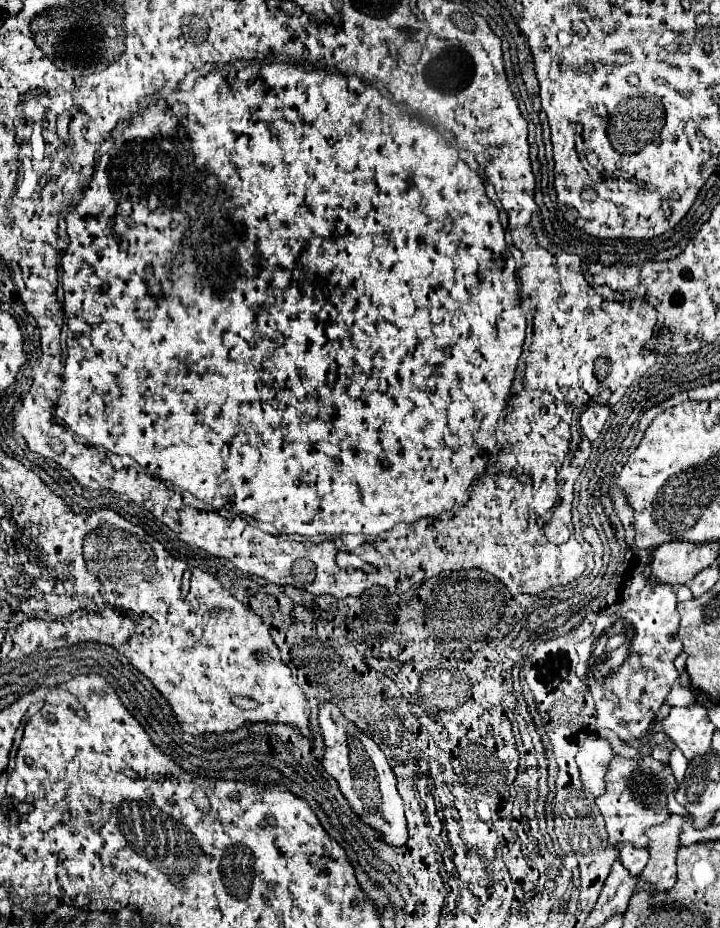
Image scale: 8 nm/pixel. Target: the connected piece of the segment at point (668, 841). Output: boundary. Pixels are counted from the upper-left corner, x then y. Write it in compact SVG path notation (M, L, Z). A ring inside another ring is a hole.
M669 815L661 825L649 827L649 863L645 871L639 875L647 883L655 885L655 891L667 891L677 881L677 851L679 851L679 835L683 823L691 817Z

